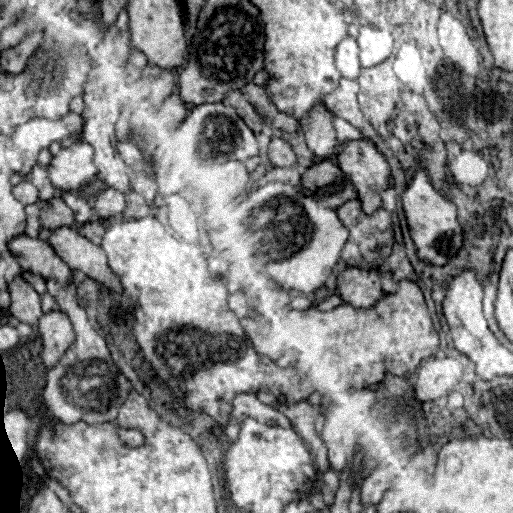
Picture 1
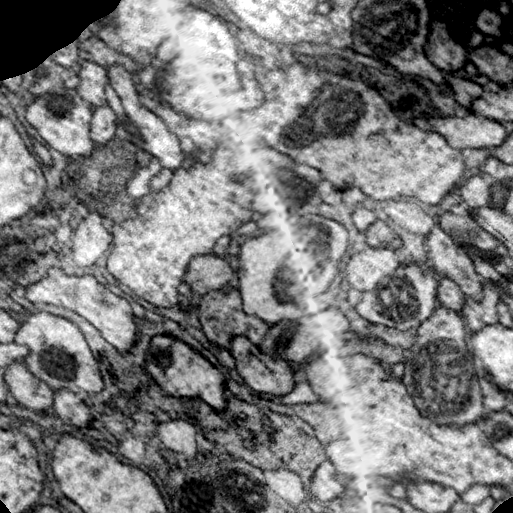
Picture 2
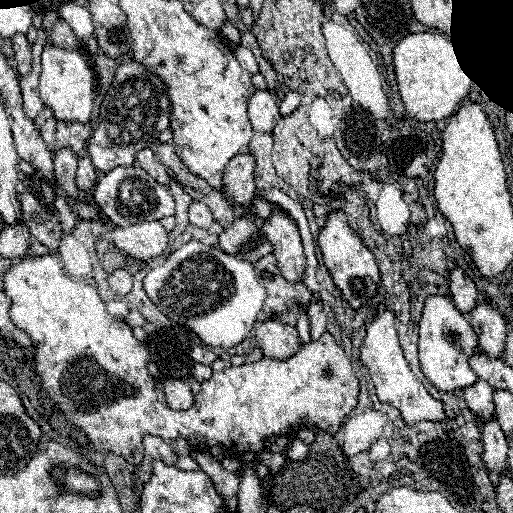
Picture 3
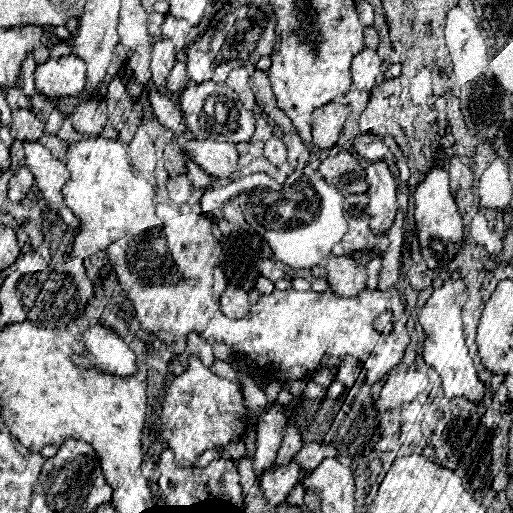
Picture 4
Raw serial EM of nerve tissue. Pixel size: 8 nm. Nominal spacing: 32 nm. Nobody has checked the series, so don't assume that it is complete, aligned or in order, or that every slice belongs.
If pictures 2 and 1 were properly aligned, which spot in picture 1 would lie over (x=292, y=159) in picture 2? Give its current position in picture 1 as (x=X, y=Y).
(x=245, y=329)

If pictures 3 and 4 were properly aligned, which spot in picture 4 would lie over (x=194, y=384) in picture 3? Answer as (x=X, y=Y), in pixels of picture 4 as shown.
(x=253, y=294)

